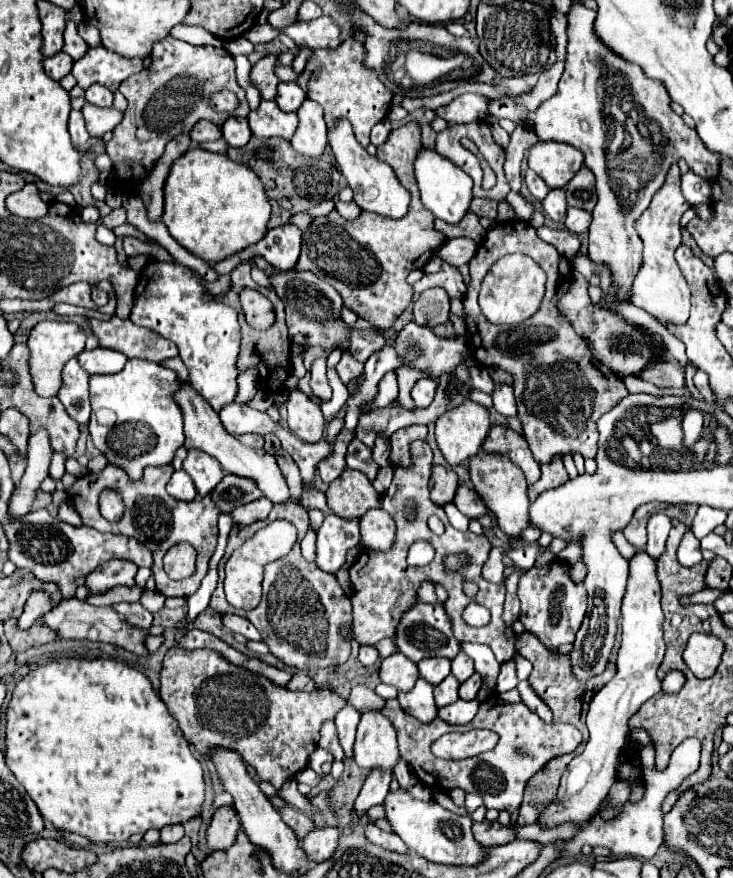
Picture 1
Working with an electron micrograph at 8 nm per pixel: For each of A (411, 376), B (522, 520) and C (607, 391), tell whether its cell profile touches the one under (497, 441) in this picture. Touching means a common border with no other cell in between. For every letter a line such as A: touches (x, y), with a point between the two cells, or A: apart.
A: apart
B: touches (510, 461)
C: touches (530, 449)

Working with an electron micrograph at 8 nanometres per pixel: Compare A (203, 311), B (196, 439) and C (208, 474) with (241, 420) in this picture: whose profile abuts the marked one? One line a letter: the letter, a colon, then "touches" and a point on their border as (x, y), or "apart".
A: touches (225, 405)
B: touches (223, 425)
C: apart

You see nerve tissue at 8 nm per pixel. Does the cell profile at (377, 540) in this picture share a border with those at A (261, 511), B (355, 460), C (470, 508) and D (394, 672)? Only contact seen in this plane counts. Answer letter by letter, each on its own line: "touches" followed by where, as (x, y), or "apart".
A: apart
B: apart
C: apart
D: apart

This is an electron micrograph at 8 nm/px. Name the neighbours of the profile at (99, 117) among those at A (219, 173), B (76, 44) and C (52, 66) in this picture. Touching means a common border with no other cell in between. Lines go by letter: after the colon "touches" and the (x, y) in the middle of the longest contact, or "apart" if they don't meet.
A: apart
B: apart
C: apart

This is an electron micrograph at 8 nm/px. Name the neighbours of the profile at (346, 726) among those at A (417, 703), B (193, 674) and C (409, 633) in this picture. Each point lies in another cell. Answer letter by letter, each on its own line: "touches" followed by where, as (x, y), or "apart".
A: apart
B: touches (338, 710)
C: apart

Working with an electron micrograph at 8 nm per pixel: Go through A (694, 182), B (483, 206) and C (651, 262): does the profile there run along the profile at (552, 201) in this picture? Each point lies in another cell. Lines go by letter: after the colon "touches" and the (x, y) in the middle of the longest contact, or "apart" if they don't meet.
A: apart
B: apart
C: apart

